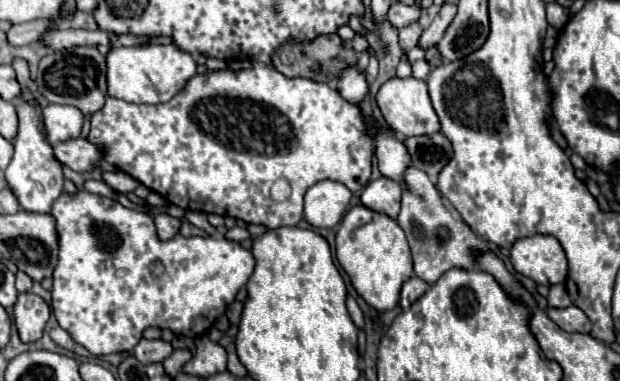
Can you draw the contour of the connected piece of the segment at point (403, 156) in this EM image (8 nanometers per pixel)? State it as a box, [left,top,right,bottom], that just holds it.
[365,117,413,185]

